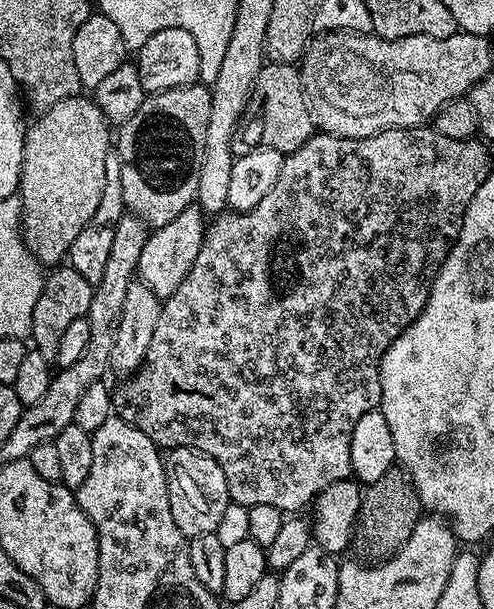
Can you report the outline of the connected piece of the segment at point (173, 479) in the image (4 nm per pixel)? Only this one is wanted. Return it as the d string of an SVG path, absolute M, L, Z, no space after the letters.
M175 446L165 455L166 483L170 493L172 520L176 528L187 540L217 531L220 520L224 517L224 508L230 503L228 480L224 468L212 460L212 456L200 453L187 446Z

